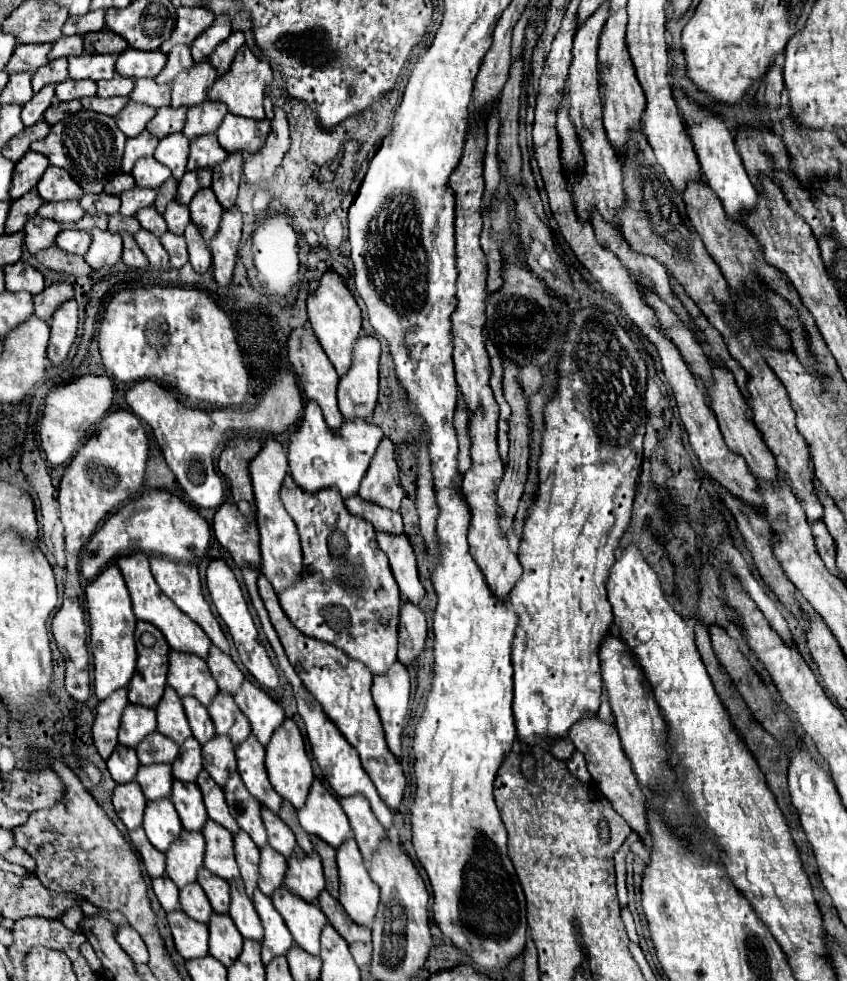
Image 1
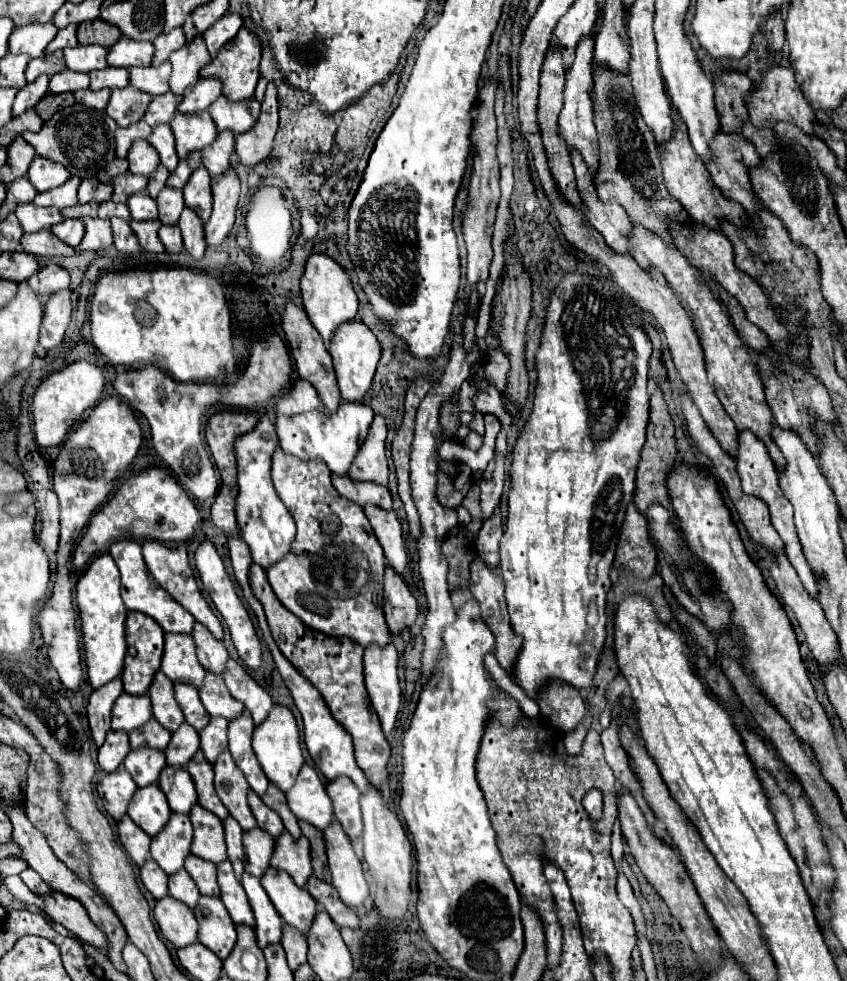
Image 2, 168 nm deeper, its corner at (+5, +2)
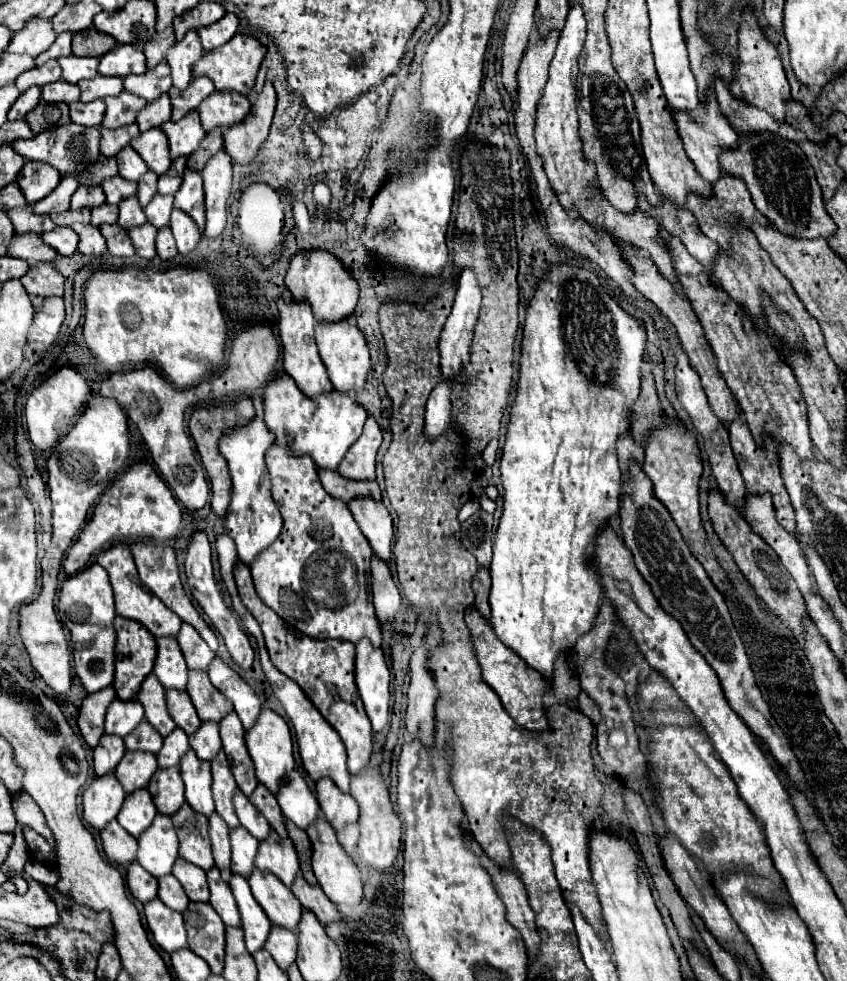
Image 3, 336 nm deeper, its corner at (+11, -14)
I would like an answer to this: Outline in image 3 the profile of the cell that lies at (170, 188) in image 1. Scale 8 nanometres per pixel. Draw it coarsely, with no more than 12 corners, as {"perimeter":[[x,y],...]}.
{"perimeter":[[155,172],[139,178],[137,198],[141,206],[147,206],[157,192]]}

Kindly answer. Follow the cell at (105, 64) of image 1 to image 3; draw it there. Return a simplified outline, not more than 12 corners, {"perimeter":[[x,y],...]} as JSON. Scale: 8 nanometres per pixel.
{"perimeter":[[59,58],[63,80],[97,76],[99,58]]}

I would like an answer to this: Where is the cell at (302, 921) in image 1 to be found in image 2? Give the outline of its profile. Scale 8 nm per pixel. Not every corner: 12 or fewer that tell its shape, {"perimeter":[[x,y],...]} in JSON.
{"perimeter":[[275,868],[261,884],[283,922],[307,934],[317,902]]}

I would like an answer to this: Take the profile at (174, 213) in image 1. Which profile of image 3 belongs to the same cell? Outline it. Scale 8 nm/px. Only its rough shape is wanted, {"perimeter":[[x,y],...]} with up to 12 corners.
{"perimeter":[[155,194],[143,208],[155,228],[169,224],[173,196]]}

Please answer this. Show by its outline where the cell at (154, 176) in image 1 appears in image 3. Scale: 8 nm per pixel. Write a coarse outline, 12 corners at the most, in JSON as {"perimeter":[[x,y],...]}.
{"perimeter":[[131,146],[121,148],[115,160],[119,176],[137,182],[149,170]]}

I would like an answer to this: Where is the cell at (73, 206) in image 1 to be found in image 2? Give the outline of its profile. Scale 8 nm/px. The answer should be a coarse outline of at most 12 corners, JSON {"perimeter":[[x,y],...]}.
{"perimeter":[[75,176],[53,192],[41,192],[35,206],[77,206]]}

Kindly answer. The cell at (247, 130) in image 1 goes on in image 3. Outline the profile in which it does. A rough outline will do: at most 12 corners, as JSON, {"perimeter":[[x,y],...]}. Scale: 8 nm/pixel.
{"perimeter":[[213,92],[199,104],[201,126],[229,128],[249,114],[237,92]]}

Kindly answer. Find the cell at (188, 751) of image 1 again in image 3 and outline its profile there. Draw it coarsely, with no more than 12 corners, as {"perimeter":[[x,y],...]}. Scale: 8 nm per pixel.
{"perimeter":[[175,728],[157,754],[159,768],[177,766],[189,750],[187,734]]}

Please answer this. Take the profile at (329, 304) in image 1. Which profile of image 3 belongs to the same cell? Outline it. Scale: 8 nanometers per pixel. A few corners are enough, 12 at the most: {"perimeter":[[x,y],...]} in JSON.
{"perimeter":[[299,250],[285,284],[317,322],[347,318],[359,284],[335,254]]}

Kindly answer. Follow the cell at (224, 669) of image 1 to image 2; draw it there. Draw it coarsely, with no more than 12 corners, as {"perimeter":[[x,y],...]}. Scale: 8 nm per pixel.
{"perimeter":[[199,622],[193,628],[197,658],[221,676],[229,654],[223,642]]}

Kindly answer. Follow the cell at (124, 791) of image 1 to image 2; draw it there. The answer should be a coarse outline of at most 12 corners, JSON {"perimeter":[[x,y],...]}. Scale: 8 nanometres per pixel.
{"perimeter":[[119,768],[105,774],[99,794],[115,818],[127,814],[137,790],[133,778]]}

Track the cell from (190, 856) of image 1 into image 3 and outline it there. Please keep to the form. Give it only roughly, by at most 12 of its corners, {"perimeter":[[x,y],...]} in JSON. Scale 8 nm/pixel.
{"perimeter":[[157,814],[137,840],[137,862],[155,878],[179,856],[171,818]]}

